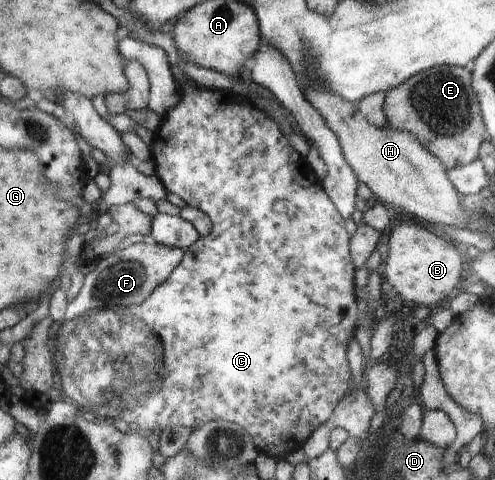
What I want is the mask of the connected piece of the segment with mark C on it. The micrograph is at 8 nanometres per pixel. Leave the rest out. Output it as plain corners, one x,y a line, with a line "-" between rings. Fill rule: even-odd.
183,84
181,91
179,104
165,114
159,130
154,133
150,146
151,159
156,170
155,176
161,179
167,193
177,194
185,200
186,206
200,208
209,216
213,225
211,234
200,236
184,250
179,266
175,267
169,278
157,286
141,305
93,310
82,317
63,321
54,338
52,359
61,371
61,385
65,389
67,399
72,400
78,407
81,406
82,410
91,406
99,412
97,417
102,420
121,418
125,422
131,422
130,425
135,429
144,432
177,426
195,429
201,422
209,422
215,418
227,420
235,422
235,425
241,426
251,436
258,453
285,461
291,454
298,452
299,448
303,448
316,429
332,418
337,404
349,394
352,386
353,378
346,354
349,343
354,339
353,328
356,328
358,322
359,309
356,288
353,286
356,268
350,254
350,236
345,229
344,218
327,196
322,181
313,172
307,158
291,146
276,122
255,107
250,97
231,90
205,88
201,85
191,87
189,84

